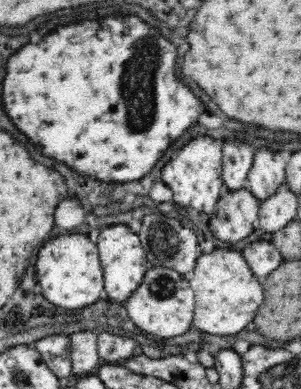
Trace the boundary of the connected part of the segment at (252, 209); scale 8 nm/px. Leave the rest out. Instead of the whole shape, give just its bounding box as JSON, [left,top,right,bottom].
[209,186,260,242]

